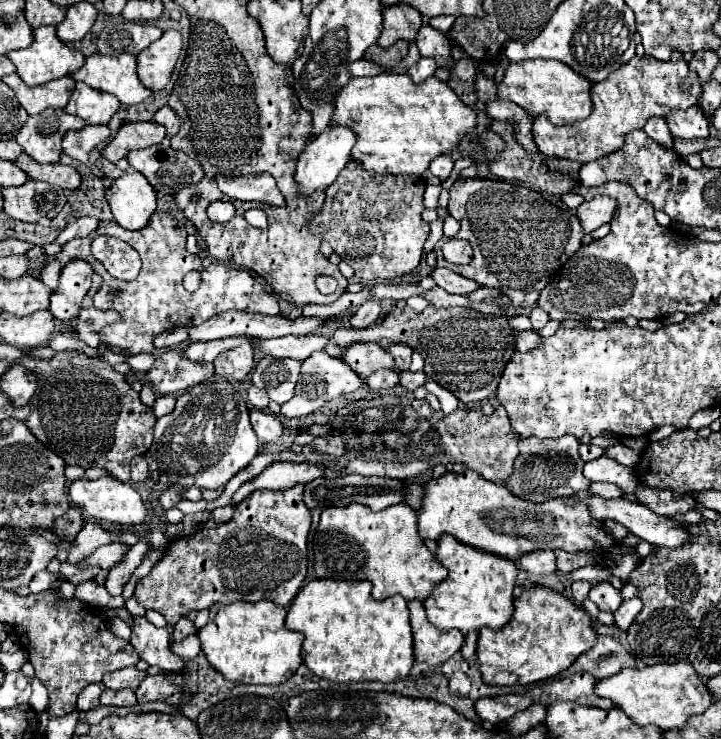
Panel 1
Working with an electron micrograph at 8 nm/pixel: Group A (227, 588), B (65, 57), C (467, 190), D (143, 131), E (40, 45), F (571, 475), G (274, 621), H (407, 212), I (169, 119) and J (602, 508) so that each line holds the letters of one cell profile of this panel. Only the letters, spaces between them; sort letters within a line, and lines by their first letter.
A
B E
C
D
F
G
H
I
J

